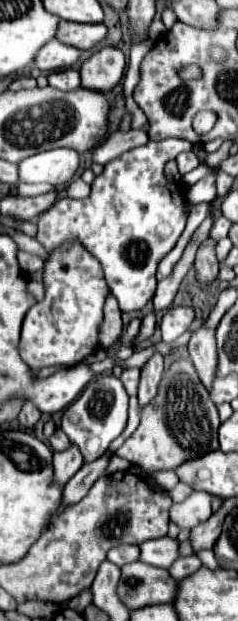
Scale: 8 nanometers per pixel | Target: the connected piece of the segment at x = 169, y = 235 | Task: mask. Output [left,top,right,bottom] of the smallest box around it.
[36,139,192,313]

